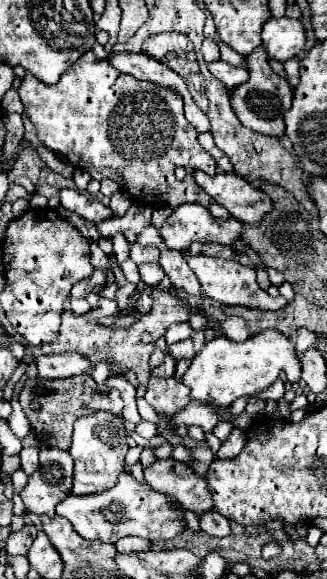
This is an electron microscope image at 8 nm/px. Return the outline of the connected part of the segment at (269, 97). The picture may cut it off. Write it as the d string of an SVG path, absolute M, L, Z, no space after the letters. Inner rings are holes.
M256 48L252 52L252 72L250 72L248 82L240 84L240 88L230 90L230 96L232 96L232 108L238 116L238 120L246 128L252 128L260 134L268 134L268 136L276 136L276 138L280 138L284 134L284 114L290 108L292 90L288 86L286 78L282 78L270 70L264 48ZM252 92L262 92L262 94L252 94Z

